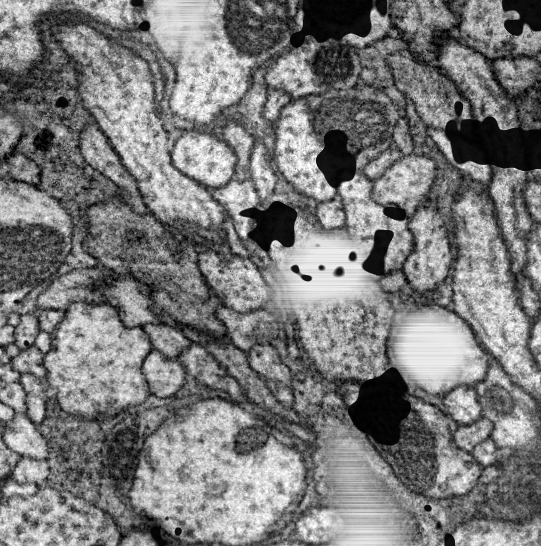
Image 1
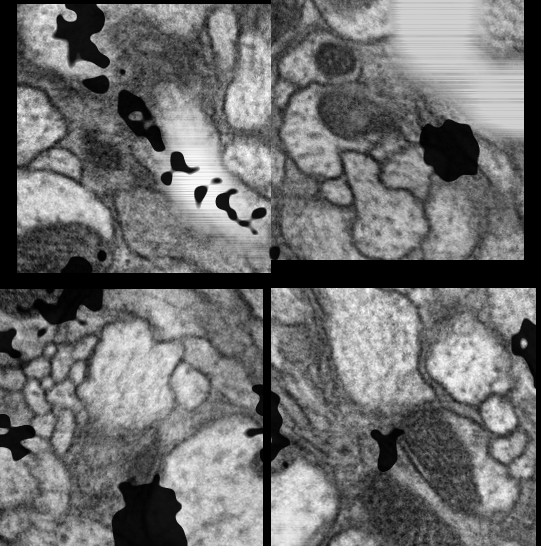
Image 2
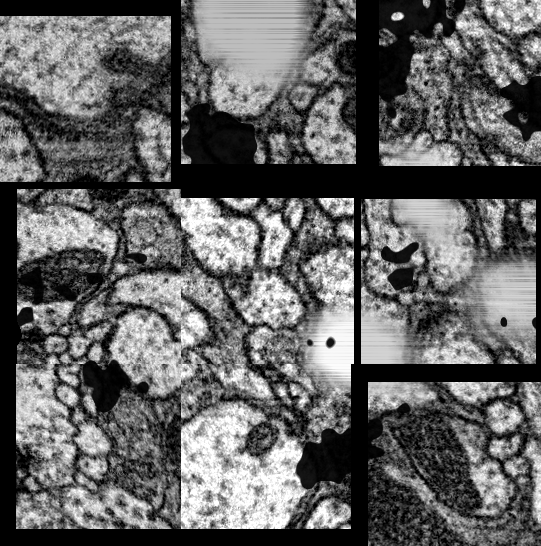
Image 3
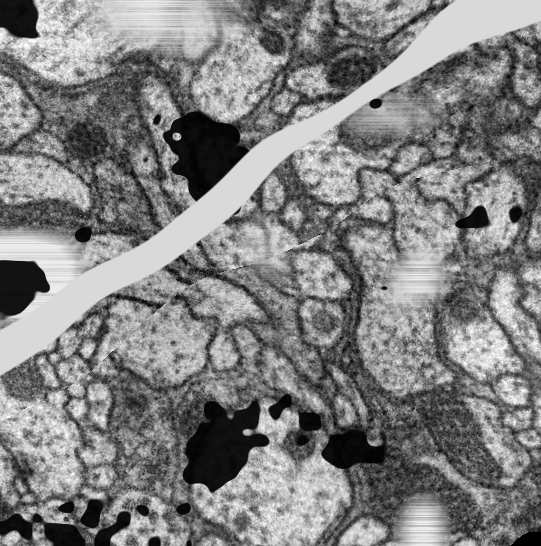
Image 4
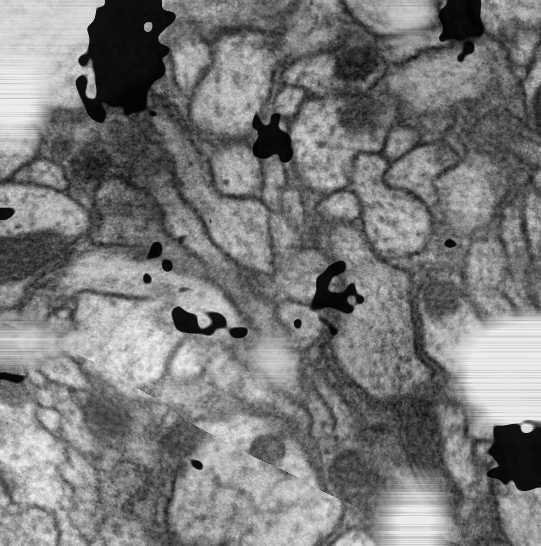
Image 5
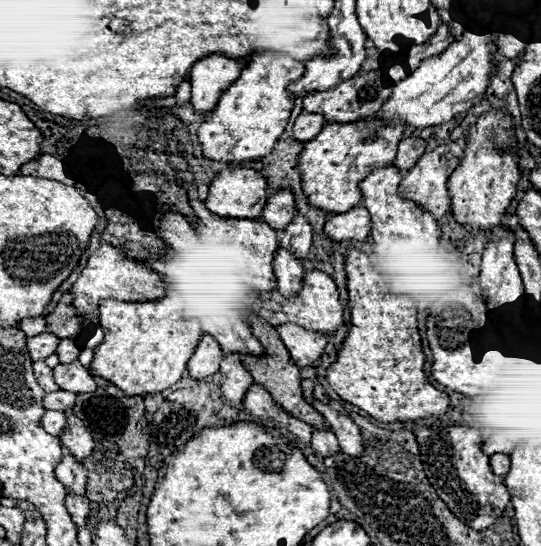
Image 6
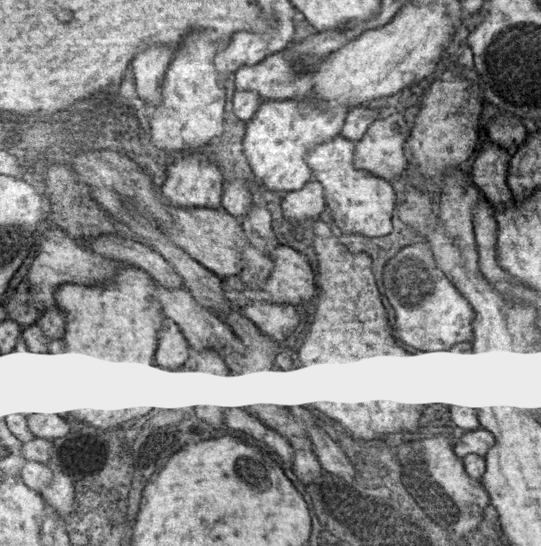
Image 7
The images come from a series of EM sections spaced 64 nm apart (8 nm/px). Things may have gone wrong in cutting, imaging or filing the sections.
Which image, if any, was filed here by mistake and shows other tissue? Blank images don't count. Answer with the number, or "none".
none

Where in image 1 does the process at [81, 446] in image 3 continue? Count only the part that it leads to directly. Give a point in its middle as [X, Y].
[21, 435]

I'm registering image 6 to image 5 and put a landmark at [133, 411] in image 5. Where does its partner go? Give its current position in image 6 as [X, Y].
[128, 409]

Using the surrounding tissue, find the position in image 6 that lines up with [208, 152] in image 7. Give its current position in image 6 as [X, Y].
[258, 168]

